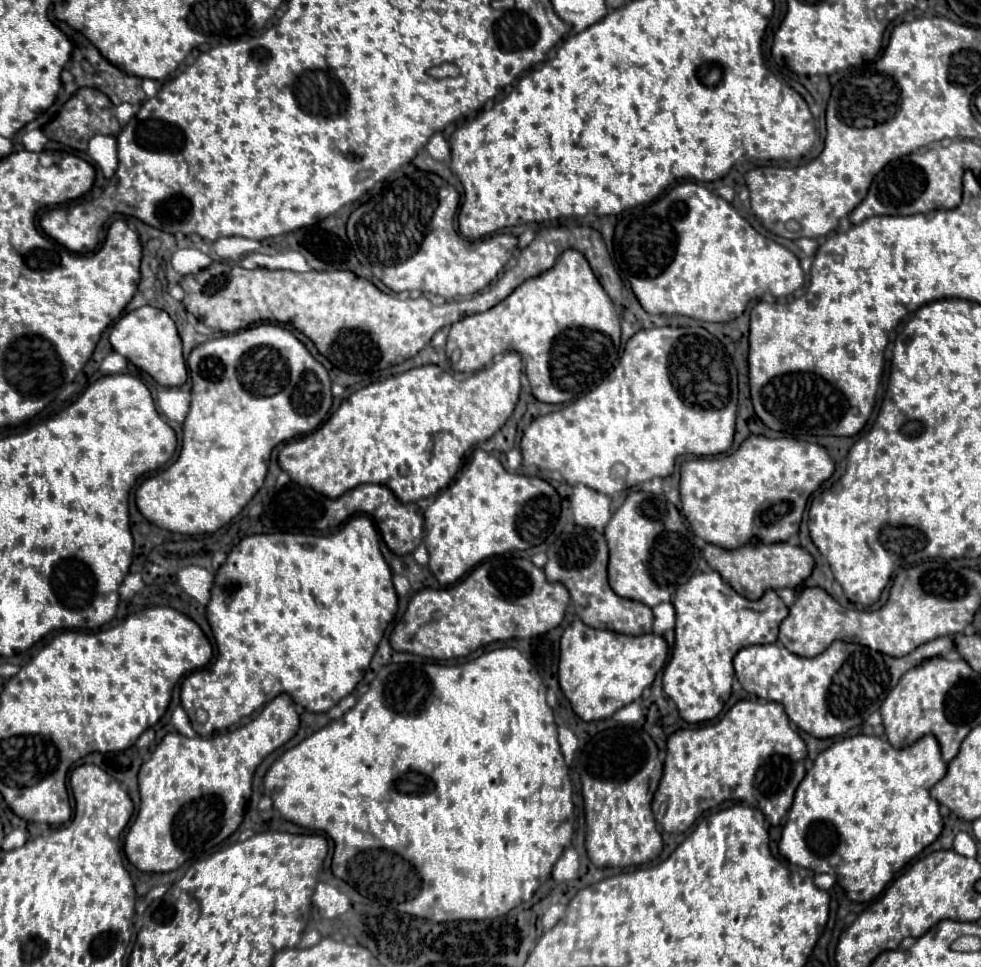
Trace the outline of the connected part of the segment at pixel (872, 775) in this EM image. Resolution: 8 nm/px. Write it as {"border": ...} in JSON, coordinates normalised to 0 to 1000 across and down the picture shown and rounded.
{"border":[[[891,760],[862,762],[840,775],[828,795],[811,816],[807,837],[795,868],[795,884],[807,895],[824,897],[830,903],[846,903],[869,932],[889,932],[899,926],[905,913],[924,897],[940,878],[952,872],[960,859],[956,830],[948,824],[948,814],[964,801],[964,789],[958,783],[954,762],[938,762],[938,766],[913,775],[905,766]]]}

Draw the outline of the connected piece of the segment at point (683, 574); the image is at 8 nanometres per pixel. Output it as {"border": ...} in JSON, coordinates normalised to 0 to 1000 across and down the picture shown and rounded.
{"border":[[[642,508],[618,543],[616,555],[622,566],[620,601],[624,611],[632,617],[669,628],[671,624],[683,622],[687,611],[712,590],[705,572],[705,553],[687,520],[677,514],[659,508]]]}

